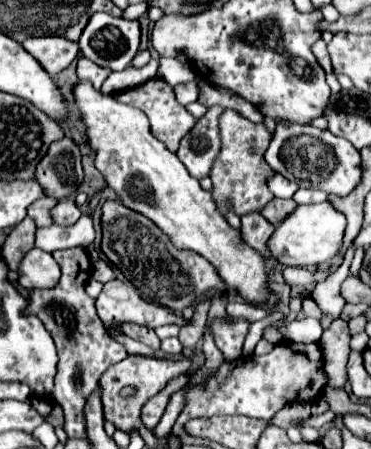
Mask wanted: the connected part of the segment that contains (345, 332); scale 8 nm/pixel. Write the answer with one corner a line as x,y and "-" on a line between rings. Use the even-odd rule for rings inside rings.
335,319
331,327
323,333
321,347
325,353
325,371
329,375
329,387
345,389
347,383
347,357
349,357
349,329
347,323

